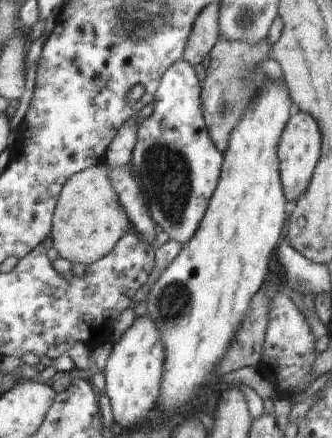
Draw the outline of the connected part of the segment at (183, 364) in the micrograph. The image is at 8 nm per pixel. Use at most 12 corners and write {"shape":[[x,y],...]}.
{"shape":[[282,80],[246,106],[196,233],[147,295],[158,403],[208,380],[290,209]]}

